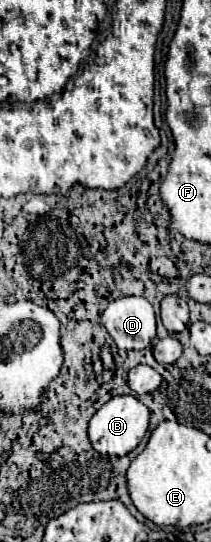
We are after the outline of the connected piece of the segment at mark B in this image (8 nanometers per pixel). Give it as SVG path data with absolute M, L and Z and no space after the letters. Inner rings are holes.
M115 396L105 402L89 420L91 446L105 456L125 456L137 448L149 426L149 410L135 396Z

